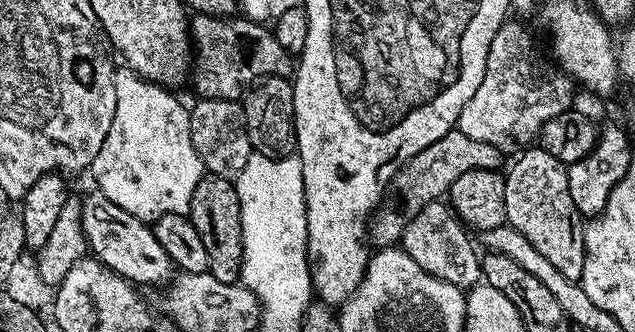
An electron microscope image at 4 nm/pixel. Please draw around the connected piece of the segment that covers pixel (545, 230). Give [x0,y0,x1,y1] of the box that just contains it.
[505,148,585,282]

